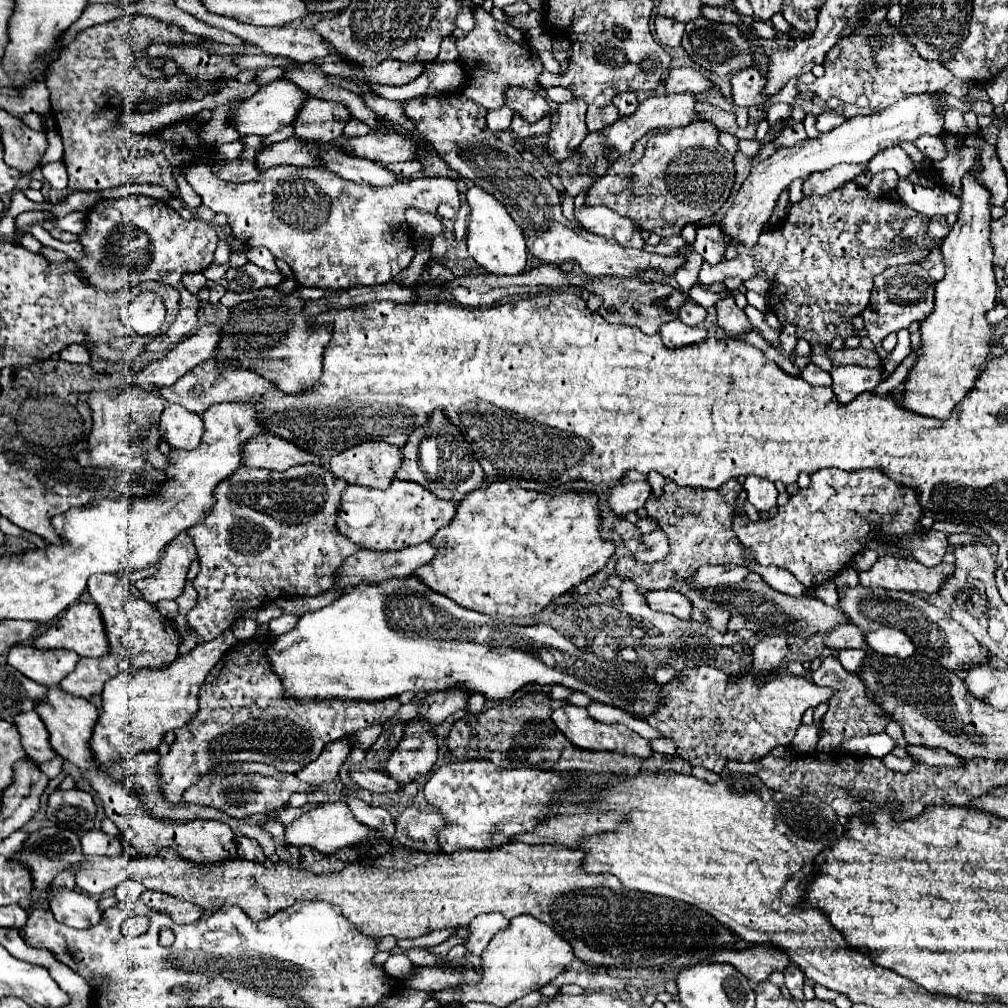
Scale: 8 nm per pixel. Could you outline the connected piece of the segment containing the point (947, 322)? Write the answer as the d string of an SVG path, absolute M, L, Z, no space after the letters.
M977 160L973 170L967 172L961 180L959 216L957 216L957 222L953 224L953 230L949 232L949 236L945 238L945 242L941 246L947 272L945 272L943 280L937 282L933 314L925 322L921 322L921 340L923 340L923 344L919 348L921 356L905 382L905 396L901 400L901 406L917 412L917 414L923 414L923 416L947 418L951 414L951 410L973 388L973 382L987 360L989 348L991 348L991 344L995 344L995 342L991 342L991 326L985 320L985 312L991 310L997 302L997 284L995 284L995 276L993 276L993 246L989 240L991 238L991 222L993 222L991 192L981 182L977 182L979 174L981 174L981 162Z

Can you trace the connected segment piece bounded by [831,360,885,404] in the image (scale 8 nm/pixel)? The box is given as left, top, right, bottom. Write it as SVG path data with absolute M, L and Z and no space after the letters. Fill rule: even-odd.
M881 360L881 366L877 368L865 368L865 366L837 366L831 370L833 376L833 390L837 394L837 400L841 404L851 402L861 392L873 390L881 380L885 372L885 360Z

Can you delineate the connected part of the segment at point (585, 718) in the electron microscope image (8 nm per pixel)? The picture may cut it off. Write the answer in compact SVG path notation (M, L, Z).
M565 704L563 708L553 712L553 722L573 742L573 746L577 746L577 748L585 748L585 750L617 750L617 752L631 754L631 756L649 756L651 754L651 746L649 746L649 742L645 738L641 738L639 734L635 734L627 726L621 726L621 724L607 726L607 724L601 724L601 722L593 720L589 716L587 708L583 708L583 706Z

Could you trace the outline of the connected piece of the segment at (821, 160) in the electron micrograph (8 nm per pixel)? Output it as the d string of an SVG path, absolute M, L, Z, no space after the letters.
M911 94L909 98L903 98L901 102L895 102L887 110L875 112L871 116L853 116L845 120L835 130L829 130L821 134L821 138L807 138L803 142L797 142L791 148L777 150L771 158L761 162L759 166L751 168L747 180L743 182L739 194L733 200L733 206L727 210L723 222L725 222L725 234L727 238L735 238L737 242L745 242L747 246L753 246L757 242L763 224L769 220L771 210L779 198L779 194L789 188L789 184L795 178L807 180L813 172L833 168L835 164L843 162L869 162L875 154L879 154L885 148L897 146L901 142L915 142L919 136L939 136L943 132L945 124L945 110L947 106L941 106L941 98L933 94Z

